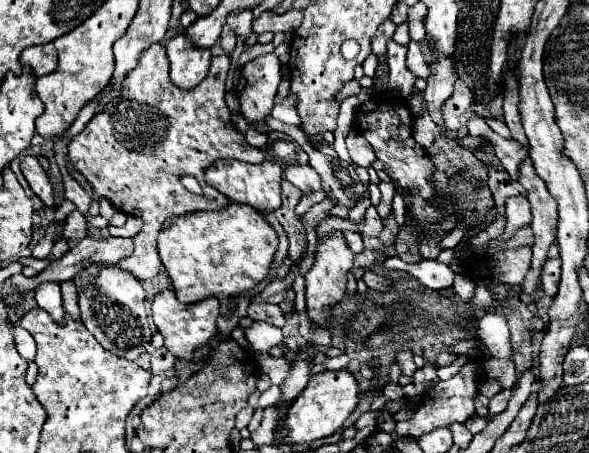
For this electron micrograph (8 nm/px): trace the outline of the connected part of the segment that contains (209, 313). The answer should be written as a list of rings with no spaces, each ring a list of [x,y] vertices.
[[[162,290],[152,300],[152,318],[154,318],[158,332],[166,340],[166,348],[176,358],[186,358],[186,360],[190,360],[194,356],[196,348],[204,346],[210,338],[216,336],[216,332],[218,332],[216,318],[220,314],[218,310],[220,310],[220,304],[216,298],[206,298],[202,302],[194,302],[194,304],[180,304],[174,296],[174,290]]]

